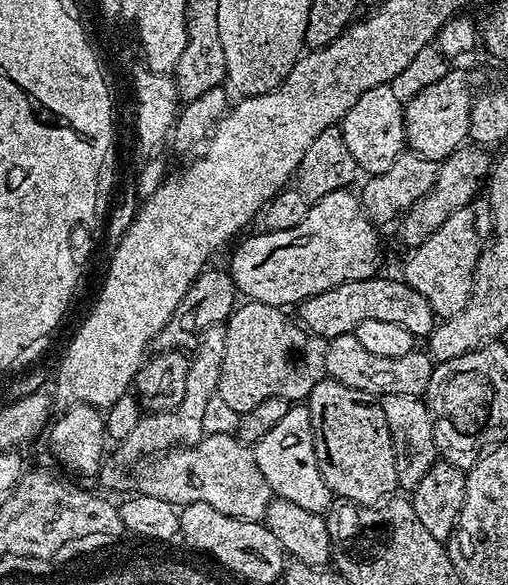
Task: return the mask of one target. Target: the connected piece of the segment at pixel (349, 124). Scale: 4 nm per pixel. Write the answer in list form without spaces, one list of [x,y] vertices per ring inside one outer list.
[[[389,84],[368,88],[341,120],[344,144],[348,144],[348,152],[352,152],[352,160],[356,160],[359,171],[363,175],[373,176],[388,172],[392,160],[404,152],[406,146],[406,119],[404,102],[392,92]]]

